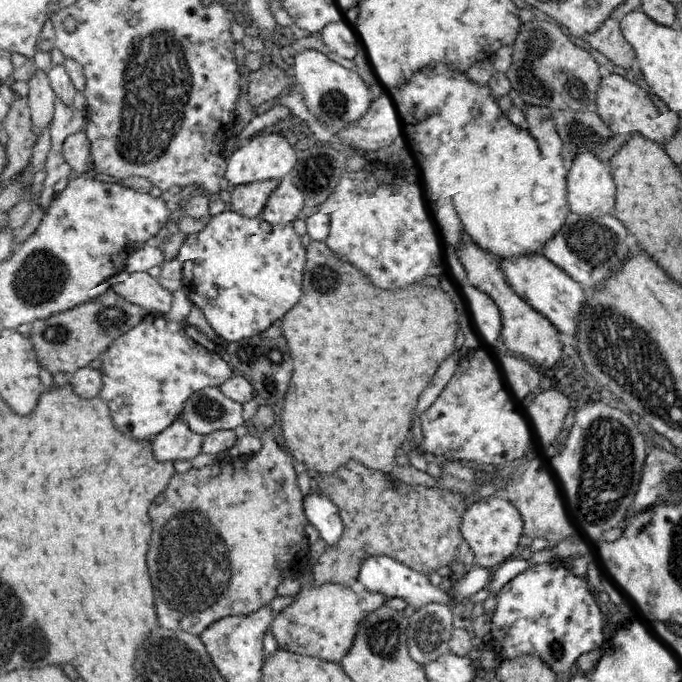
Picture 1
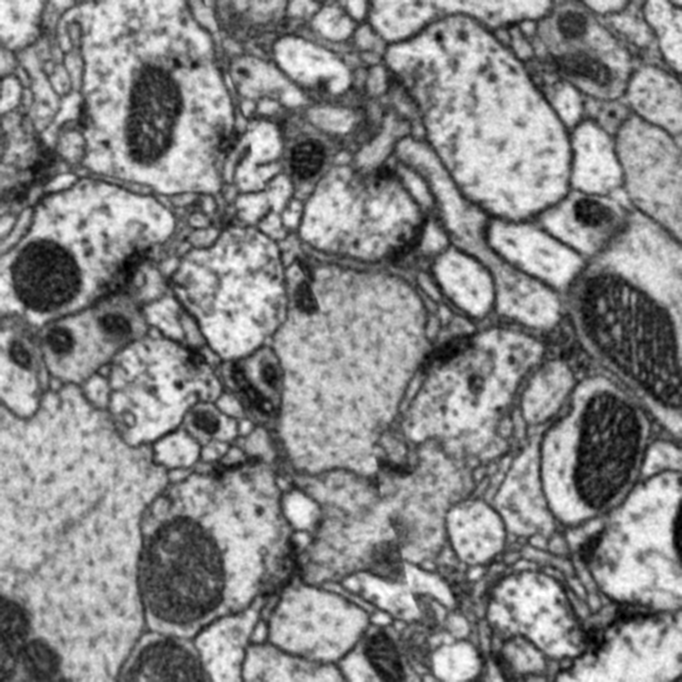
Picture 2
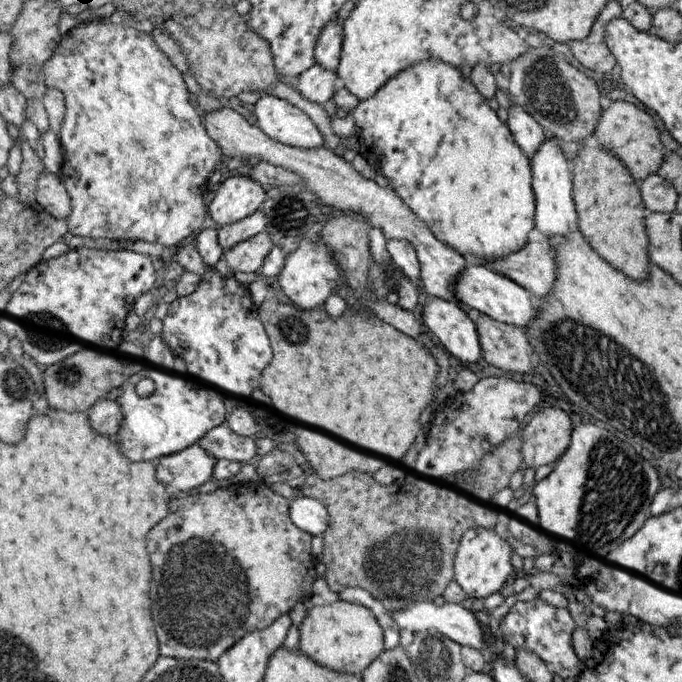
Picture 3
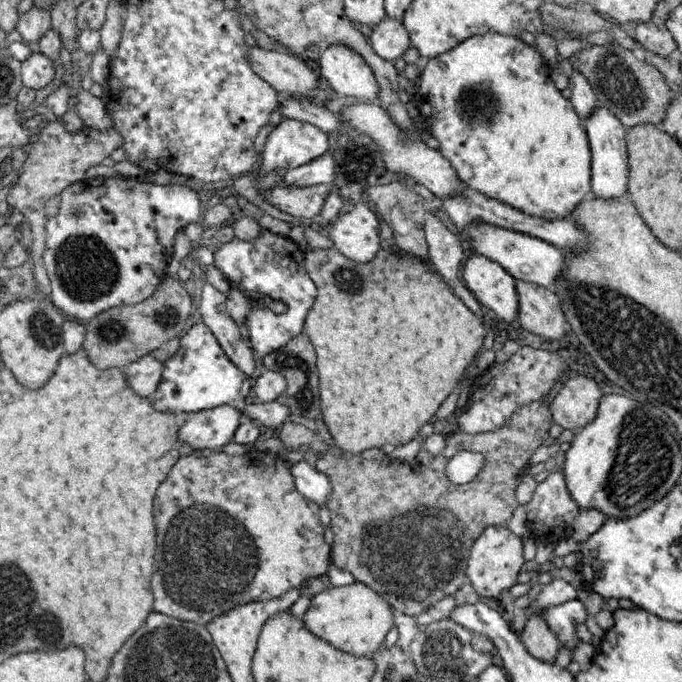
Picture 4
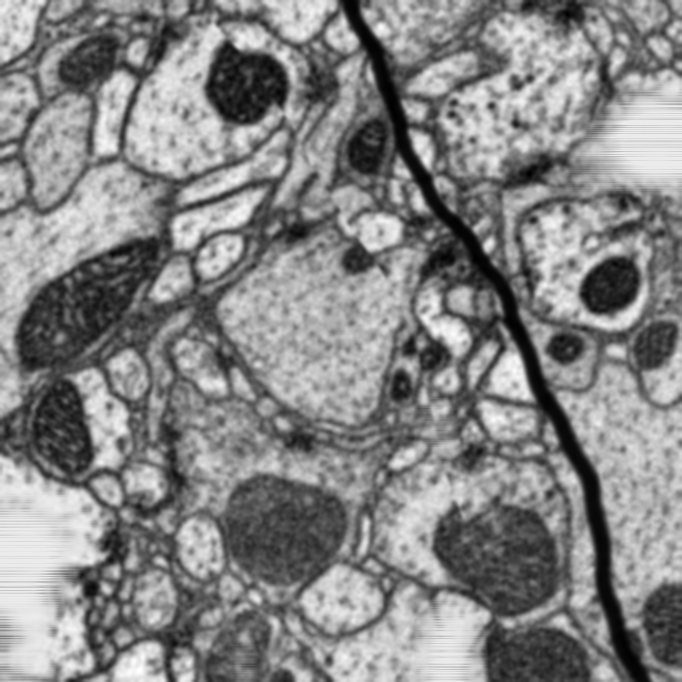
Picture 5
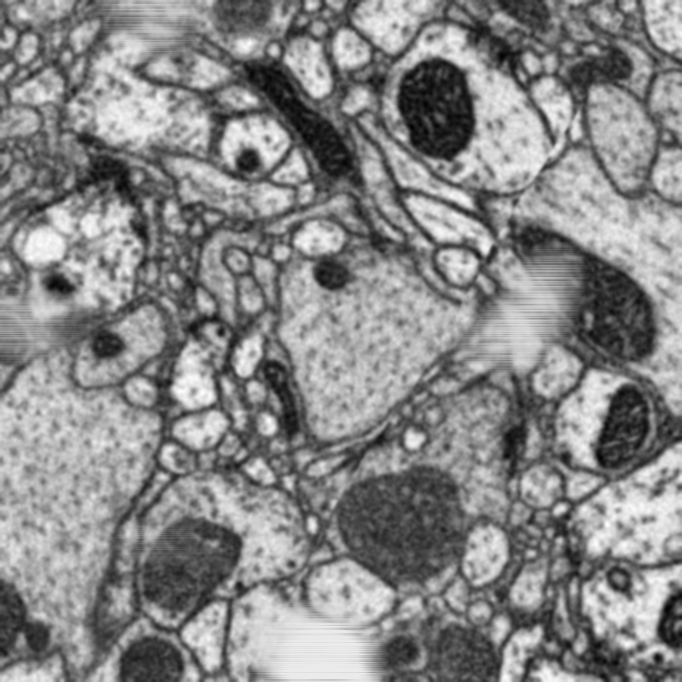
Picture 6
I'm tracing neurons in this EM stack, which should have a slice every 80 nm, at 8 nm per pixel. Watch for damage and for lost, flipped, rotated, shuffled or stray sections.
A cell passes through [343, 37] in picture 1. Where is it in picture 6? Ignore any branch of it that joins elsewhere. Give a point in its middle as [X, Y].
[349, 51]

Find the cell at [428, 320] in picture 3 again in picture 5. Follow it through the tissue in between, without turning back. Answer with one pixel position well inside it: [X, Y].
[221, 254]

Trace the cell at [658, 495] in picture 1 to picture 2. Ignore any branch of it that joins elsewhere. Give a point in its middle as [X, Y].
[660, 455]

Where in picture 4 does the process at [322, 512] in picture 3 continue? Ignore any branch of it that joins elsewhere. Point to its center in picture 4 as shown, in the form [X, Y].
[310, 483]

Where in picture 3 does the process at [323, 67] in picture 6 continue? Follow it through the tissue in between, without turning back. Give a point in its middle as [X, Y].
[280, 120]

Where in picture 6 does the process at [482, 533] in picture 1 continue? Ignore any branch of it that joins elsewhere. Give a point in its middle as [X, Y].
[486, 551]

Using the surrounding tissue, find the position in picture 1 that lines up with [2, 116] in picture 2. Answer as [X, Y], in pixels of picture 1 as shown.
[0, 112]

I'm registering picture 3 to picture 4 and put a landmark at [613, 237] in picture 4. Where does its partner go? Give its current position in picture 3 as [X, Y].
[559, 258]

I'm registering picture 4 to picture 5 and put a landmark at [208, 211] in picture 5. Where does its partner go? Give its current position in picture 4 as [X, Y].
[503, 232]

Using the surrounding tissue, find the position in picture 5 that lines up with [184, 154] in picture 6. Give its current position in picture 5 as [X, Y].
[479, 154]

